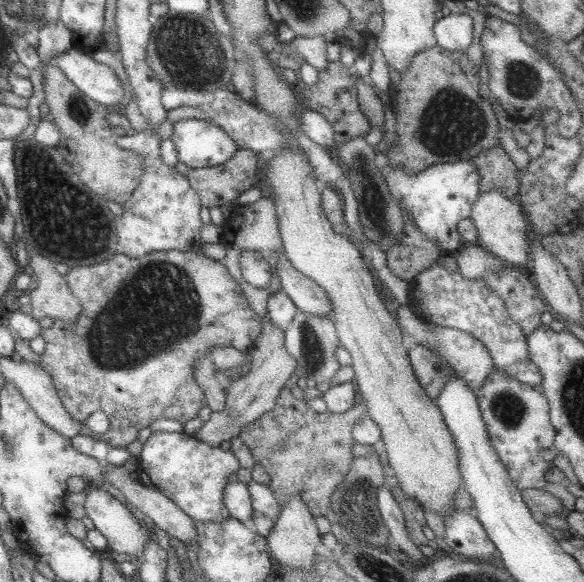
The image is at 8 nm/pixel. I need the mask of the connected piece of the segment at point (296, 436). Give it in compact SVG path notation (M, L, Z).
M283 387L274 408L244 426L238 437L268 474L268 488L276 503L283 507L290 498L300 498L315 520L326 514L332 492L350 469L354 459L350 449L354 444L352 427L364 414L367 414L364 402L352 405L343 413L314 412L305 400L296 399Z

